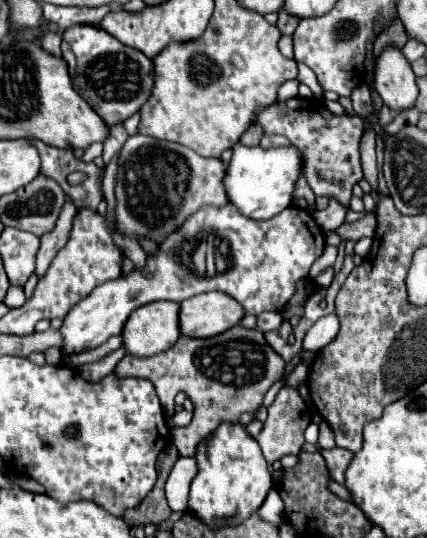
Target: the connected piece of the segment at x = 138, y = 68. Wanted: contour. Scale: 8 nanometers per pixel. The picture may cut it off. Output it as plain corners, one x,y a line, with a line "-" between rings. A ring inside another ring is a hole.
73,26
63,34
63,60
69,66
69,76
75,90
89,106
109,124
121,124
145,104
153,88
153,62
139,50
115,40
97,26

